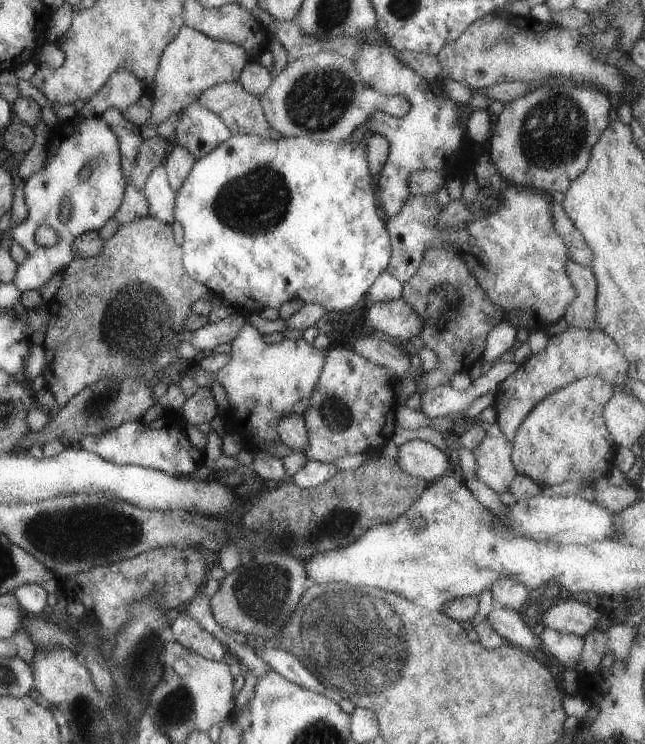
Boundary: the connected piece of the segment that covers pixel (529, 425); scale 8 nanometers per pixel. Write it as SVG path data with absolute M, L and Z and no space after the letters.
M584 377L567 384L542 399L514 433L511 461L518 475L529 476L534 482L554 486L564 481L581 481L594 486L596 481L606 479L615 464L618 444L612 438L603 421L603 408L617 388L602 377Z

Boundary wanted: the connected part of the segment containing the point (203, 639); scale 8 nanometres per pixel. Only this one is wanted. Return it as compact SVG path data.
M180 611L180 615L176 620L172 622L170 630L172 630L176 642L205 659L222 661L226 656L225 644L206 632L194 619L191 619L182 611Z

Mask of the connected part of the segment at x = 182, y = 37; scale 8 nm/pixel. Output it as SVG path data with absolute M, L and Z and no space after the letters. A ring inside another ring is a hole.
M182 27L163 50L153 78L154 100L150 118L154 120L154 126L169 122L173 114L179 114L183 108L197 101L207 88L237 81L249 61L242 46L206 36L190 27Z

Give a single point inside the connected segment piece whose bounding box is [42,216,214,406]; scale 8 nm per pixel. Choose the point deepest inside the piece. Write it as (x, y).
(121, 312)

